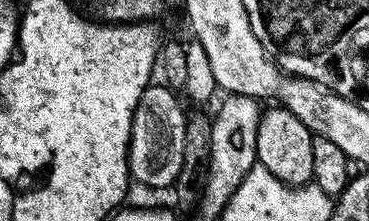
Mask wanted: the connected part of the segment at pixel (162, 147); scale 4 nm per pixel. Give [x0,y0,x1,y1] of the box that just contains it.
[128,83,186,189]

